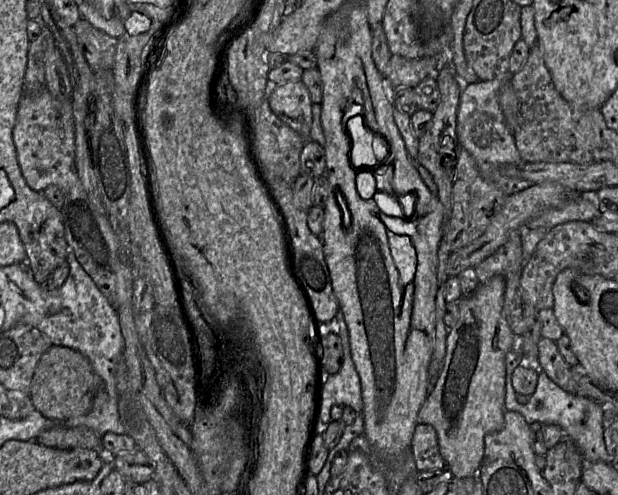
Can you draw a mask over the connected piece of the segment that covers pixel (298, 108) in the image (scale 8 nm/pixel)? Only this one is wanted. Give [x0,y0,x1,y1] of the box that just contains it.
[267,81,312,140]

